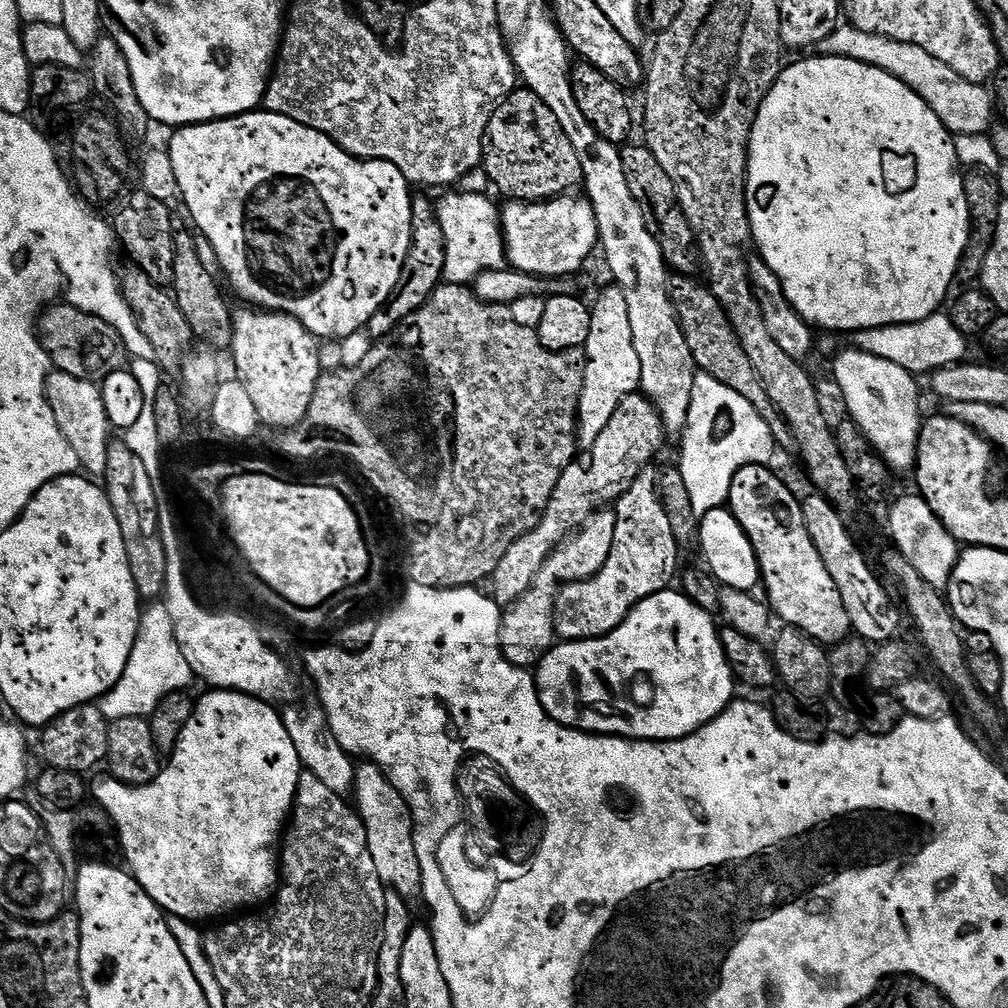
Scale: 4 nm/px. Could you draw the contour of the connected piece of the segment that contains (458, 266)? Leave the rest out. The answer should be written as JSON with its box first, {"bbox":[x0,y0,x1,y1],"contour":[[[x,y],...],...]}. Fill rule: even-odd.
{"bbox":[436,190,506,286],"contour":[[[452,190],[438,200],[436,221],[440,224],[442,238],[446,242],[444,280],[450,284],[465,286],[475,282],[483,272],[502,269],[506,264],[502,212],[484,196],[476,192]],[[452,192],[452,193],[451,193]]]}

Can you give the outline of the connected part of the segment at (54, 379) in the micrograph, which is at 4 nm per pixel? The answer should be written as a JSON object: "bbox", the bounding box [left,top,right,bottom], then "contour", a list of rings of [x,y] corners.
{"bbox":[46,370,114,477],"contour":[[[53,370],[48,374],[46,398],[50,402],[50,410],[54,410],[54,422],[58,422],[58,430],[62,430],[62,438],[66,438],[66,442],[70,442],[70,446],[74,449],[74,454],[78,454],[78,462],[81,469],[89,477],[103,477],[106,470],[108,447],[114,443],[114,436],[112,436],[114,435],[114,429],[107,418],[101,385],[94,380],[74,378],[74,374],[66,374],[65,372]]]}

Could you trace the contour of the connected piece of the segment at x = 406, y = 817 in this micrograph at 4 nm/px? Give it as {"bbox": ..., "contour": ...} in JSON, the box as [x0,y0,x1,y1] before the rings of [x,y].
{"bbox":[354,762,422,897],"contour":[[[364,762],[356,769],[355,796],[354,808],[364,823],[370,858],[374,858],[374,870],[378,870],[378,878],[402,897],[419,897],[422,872],[418,866],[418,854],[414,854],[412,813],[408,811],[408,804],[402,794],[398,794],[396,787],[388,781],[379,766]]]}

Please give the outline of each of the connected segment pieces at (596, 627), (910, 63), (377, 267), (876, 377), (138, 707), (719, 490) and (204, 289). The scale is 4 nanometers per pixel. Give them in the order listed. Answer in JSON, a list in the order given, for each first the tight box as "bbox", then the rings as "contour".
[{"bbox":[554,471,682,641],"contour":[[[655,471],[640,472],[630,490],[616,501],[614,546],[610,546],[606,566],[581,584],[561,587],[556,595],[554,626],[561,641],[593,640],[610,634],[625,620],[630,610],[638,606],[638,602],[665,591],[671,585],[668,583],[677,579],[676,559],[682,552],[660,501],[657,479]]]},{"bbox":[818,26,994,137],"contour":[[[841,26],[830,34],[818,46],[819,55],[837,56],[838,58],[854,58],[854,62],[866,62],[866,66],[874,66],[878,70],[886,70],[886,74],[894,74],[898,82],[906,82],[914,94],[921,96],[938,114],[942,126],[951,132],[953,137],[962,134],[985,135],[993,127],[994,96],[983,84],[975,84],[962,78],[946,62],[934,58],[922,46],[910,46],[910,42],[898,42],[894,38],[886,38],[882,34],[866,34],[866,30],[858,30],[851,26]]]},{"bbox":[166,110,413,341],"contour":[[[267,110],[244,112],[240,116],[230,116],[226,120],[210,120],[206,124],[185,124],[177,127],[172,141],[166,144],[170,154],[170,162],[174,162],[174,175],[180,187],[179,199],[184,200],[192,220],[196,223],[195,231],[205,236],[214,246],[214,254],[220,263],[222,276],[232,283],[232,288],[244,299],[243,303],[255,306],[260,310],[281,312],[293,316],[312,336],[321,341],[341,341],[344,337],[367,329],[370,318],[390,298],[394,286],[398,286],[398,278],[402,274],[402,266],[406,262],[406,254],[410,250],[412,237],[412,197],[413,189],[408,179],[390,162],[381,160],[357,160],[346,150],[342,150],[326,134],[318,130],[310,130],[310,126],[302,126],[302,122],[294,122],[294,118],[286,118],[282,114],[274,114]]]},{"bbox":[832,346,920,473],"contour":[[[855,346],[837,351],[832,364],[832,376],[844,395],[844,404],[848,407],[847,415],[860,427],[862,434],[876,448],[893,473],[911,473],[916,466],[916,447],[920,437],[920,388],[916,385],[917,377],[886,362],[886,358],[874,358]]]},{"bbox":[98,602,193,722],"contour":[[[152,602],[140,613],[140,629],[122,678],[105,696],[100,697],[98,706],[109,722],[139,716],[148,718],[169,694],[185,691],[193,680],[190,662],[186,662],[186,654],[182,654],[182,646],[178,646],[167,603]]]},{"bbox":[678,371,774,518],"contour":[[[697,371],[694,378],[694,391],[690,394],[690,410],[688,411],[688,424],[684,427],[680,444],[680,461],[678,467],[682,474],[682,482],[686,482],[686,494],[690,494],[690,506],[697,518],[704,516],[710,510],[723,508],[727,505],[730,486],[734,474],[742,470],[742,466],[751,464],[771,465],[774,441],[770,434],[770,426],[762,422],[757,412],[749,411],[748,415],[748,440],[752,444],[736,444],[733,448],[723,448],[716,441],[716,423],[720,415],[727,408],[734,411],[745,411],[746,405],[742,394],[730,390],[730,386],[722,386],[710,374]]]},{"bbox":[170,231,233,350],"contour":[[[177,231],[176,253],[174,254],[174,282],[170,286],[176,297],[178,310],[186,314],[186,322],[190,322],[193,333],[200,336],[201,341],[207,342],[213,349],[224,350],[232,347],[232,317],[233,313],[228,310],[228,304],[220,297],[220,288],[216,285],[217,277],[202,266],[198,253],[194,250],[196,236],[191,231]]]}]

